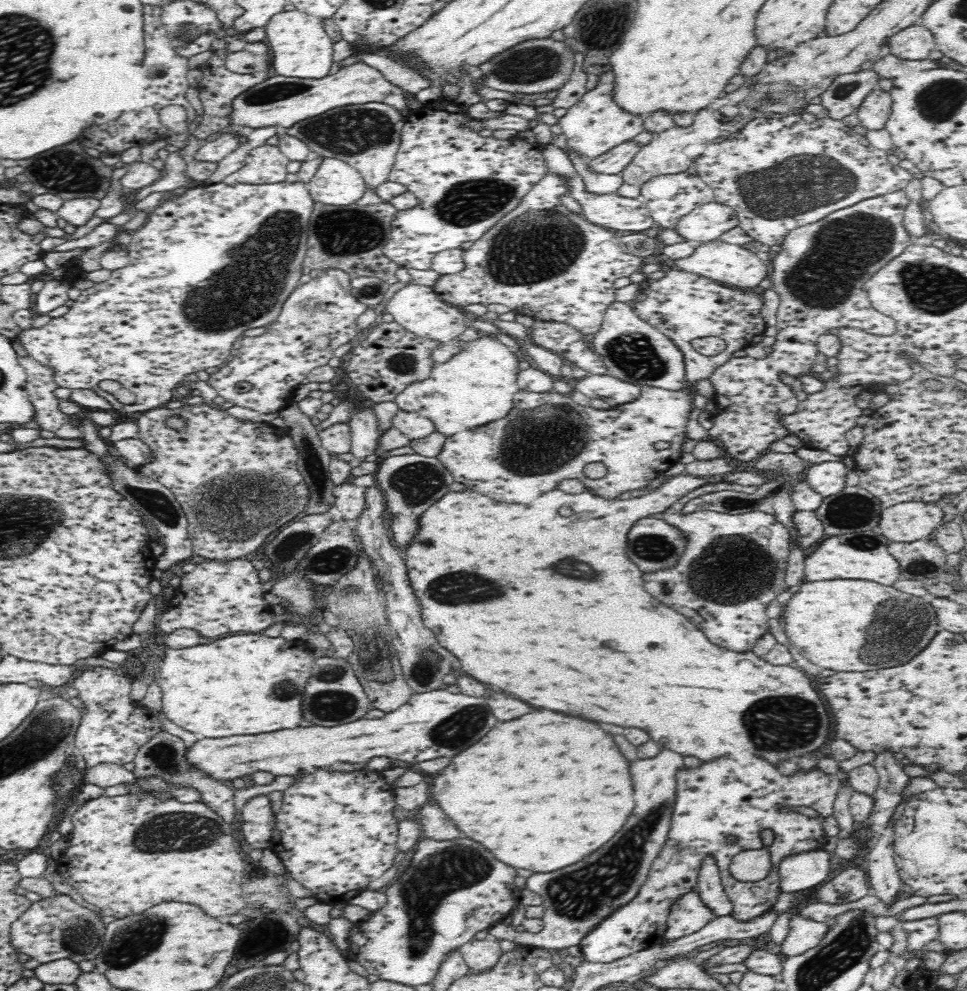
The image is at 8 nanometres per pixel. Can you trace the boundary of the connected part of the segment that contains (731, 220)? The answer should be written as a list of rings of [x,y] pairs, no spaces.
[[[712,201],[699,206],[677,222],[678,236],[695,245],[717,240],[727,230],[739,226],[733,208]]]

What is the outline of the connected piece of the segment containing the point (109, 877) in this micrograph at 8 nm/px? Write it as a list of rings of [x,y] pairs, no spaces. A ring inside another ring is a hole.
[[[128,793],[126,795],[108,797],[101,795],[98,798],[87,800],[80,810],[76,810],[72,816],[74,822],[74,832],[71,832],[72,838],[69,839],[70,846],[64,850],[56,858],[57,871],[62,878],[78,891],[78,894],[89,902],[97,906],[102,914],[113,916],[114,918],[126,918],[134,914],[141,914],[152,908],[154,904],[160,902],[190,902],[190,904],[198,904],[200,908],[204,908],[204,912],[208,916],[230,916],[236,914],[244,908],[243,882],[244,878],[244,860],[240,858],[240,854],[236,852],[234,846],[224,846],[224,818],[218,818],[211,808],[208,808],[202,801],[193,803],[182,803],[174,798],[154,797],[146,795],[146,793]]]

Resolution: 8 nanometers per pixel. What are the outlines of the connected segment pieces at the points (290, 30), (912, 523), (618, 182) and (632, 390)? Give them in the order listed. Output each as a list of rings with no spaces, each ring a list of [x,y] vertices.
[[[298,9],[275,14],[265,26],[265,43],[269,46],[271,72],[296,78],[324,78],[330,74],[334,49],[332,39],[324,29],[323,20]]]
[[[910,501],[883,509],[879,526],[892,542],[914,542],[929,538],[941,520],[941,504]]]
[[[572,150],[564,151],[570,158],[576,173],[582,178],[584,182],[584,190],[589,194],[611,194],[616,193],[622,187],[623,179],[619,174],[602,174],[590,169],[590,162],[588,159],[576,155]]]
[[[588,374],[579,379],[575,390],[588,398],[602,398],[613,407],[632,402],[641,394],[641,387],[614,378],[608,374]]]

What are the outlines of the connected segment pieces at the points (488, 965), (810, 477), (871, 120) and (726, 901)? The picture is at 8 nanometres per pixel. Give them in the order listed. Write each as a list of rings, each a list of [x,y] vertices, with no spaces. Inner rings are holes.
[[[486,938],[484,940],[473,939],[459,948],[462,958],[468,965],[469,974],[483,973],[494,968],[504,949],[498,940]]]
[[[828,461],[819,464],[808,464],[803,477],[825,499],[838,494],[846,488],[846,475],[848,468],[842,462]]]
[[[881,88],[871,90],[855,110],[859,124],[868,130],[885,128],[892,104],[891,94]]]
[[[704,858],[699,878],[697,880],[697,893],[702,903],[715,915],[715,917],[728,916],[732,913],[733,904],[722,886],[721,875],[714,860]]]

